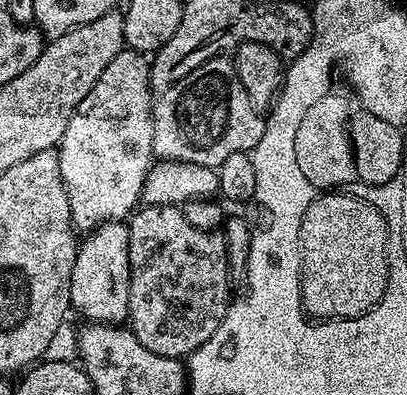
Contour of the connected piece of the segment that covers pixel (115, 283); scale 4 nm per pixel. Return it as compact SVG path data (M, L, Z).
M123 220L107 221L91 230L79 242L74 271L70 275L71 308L84 316L87 322L100 321L103 325L127 322L130 303L130 255L128 254L128 227Z

